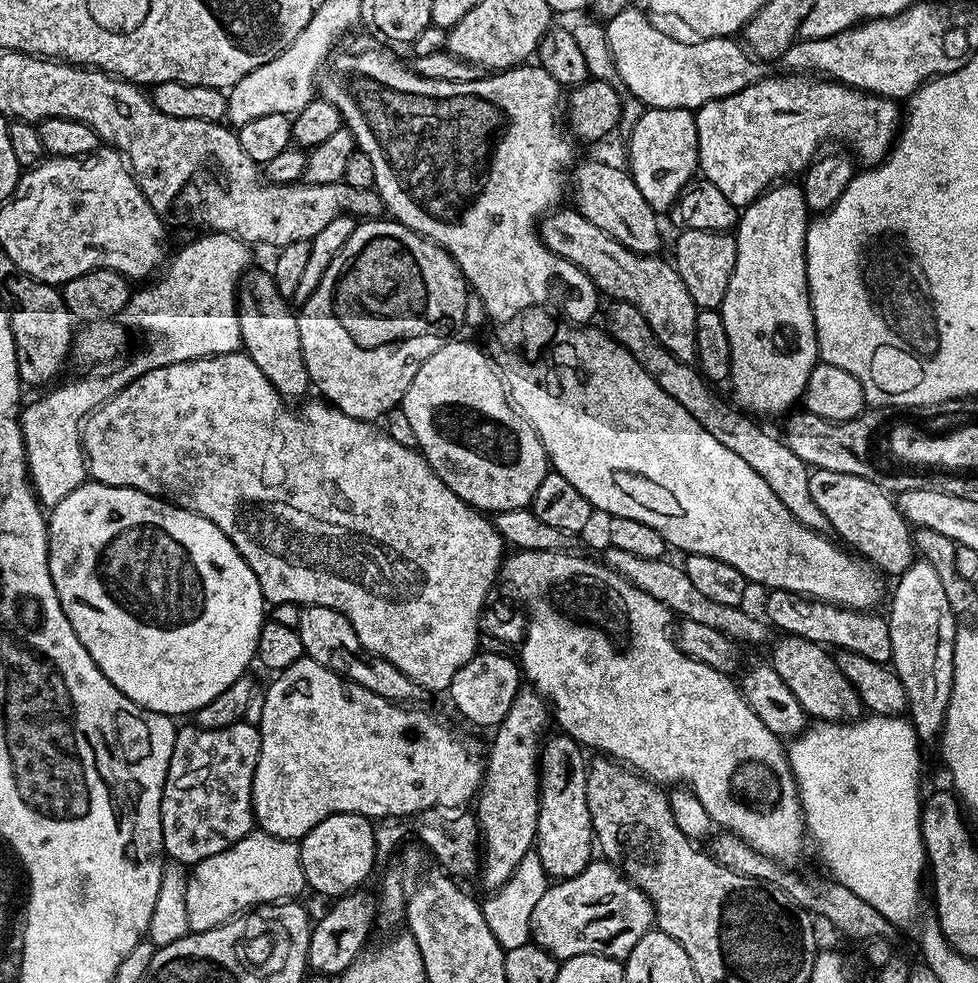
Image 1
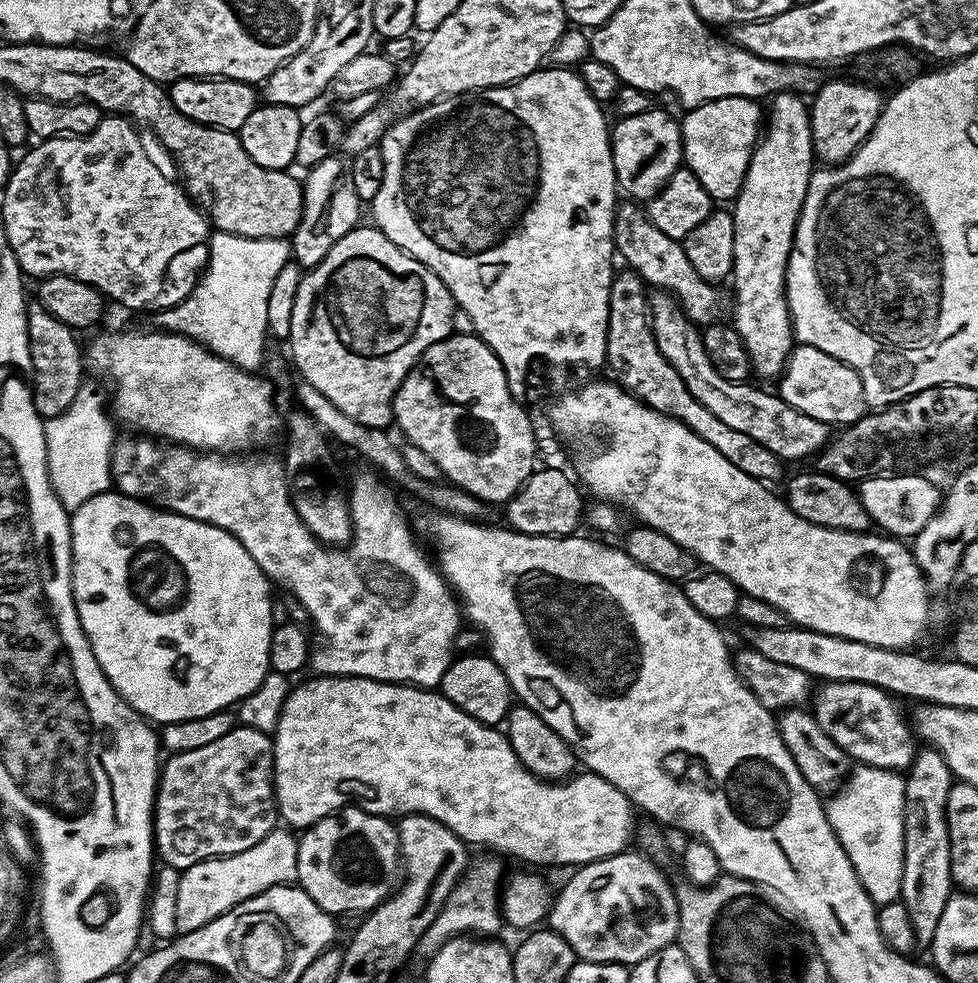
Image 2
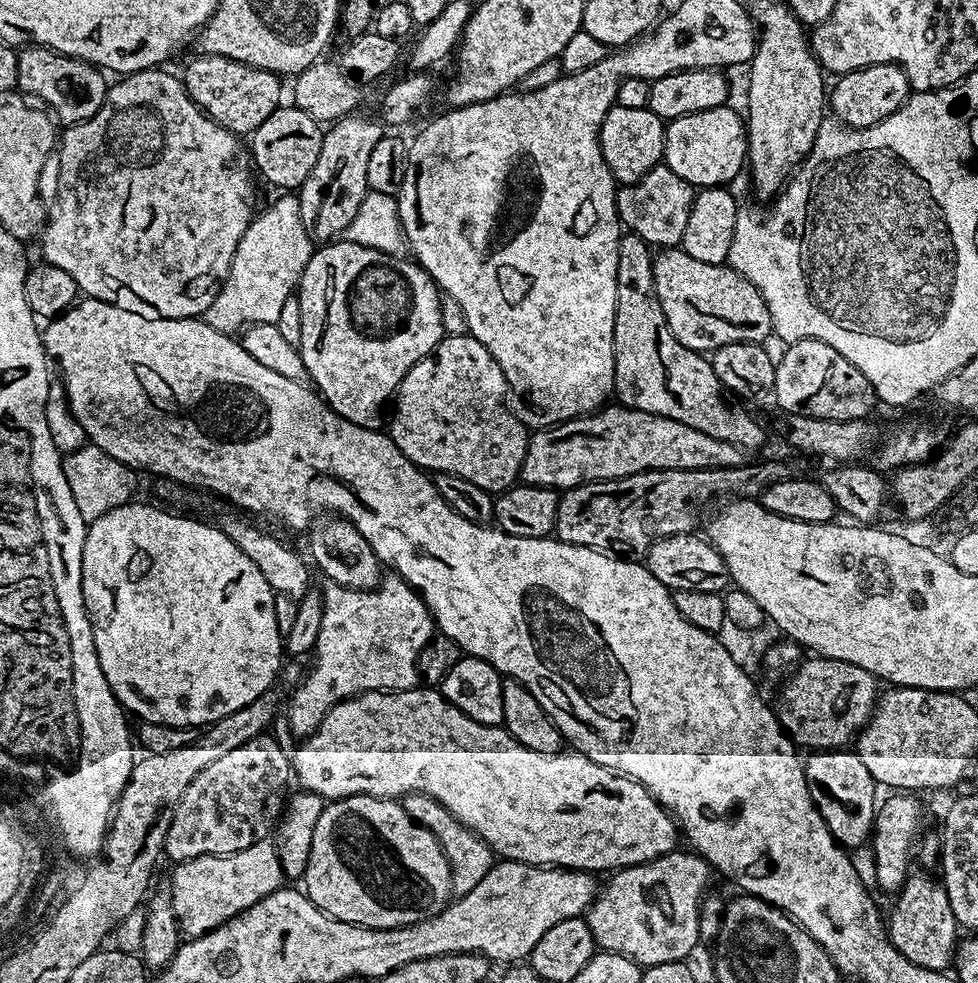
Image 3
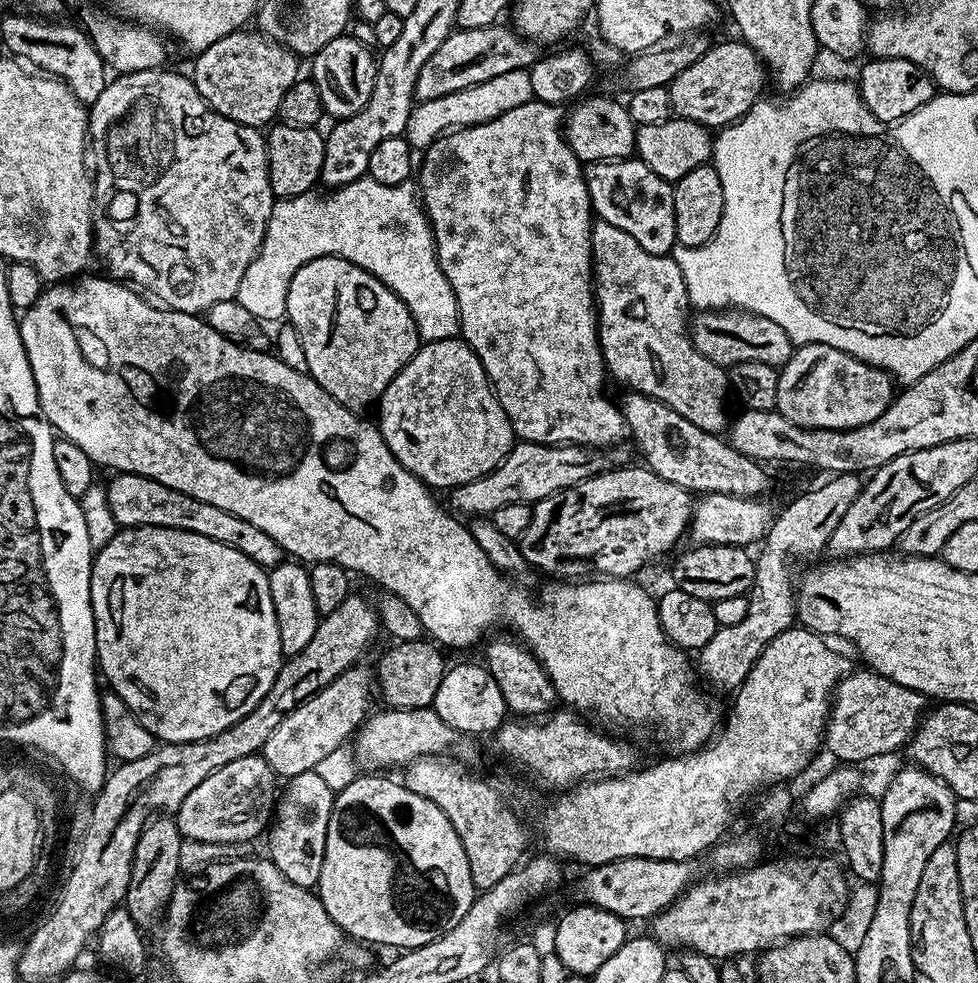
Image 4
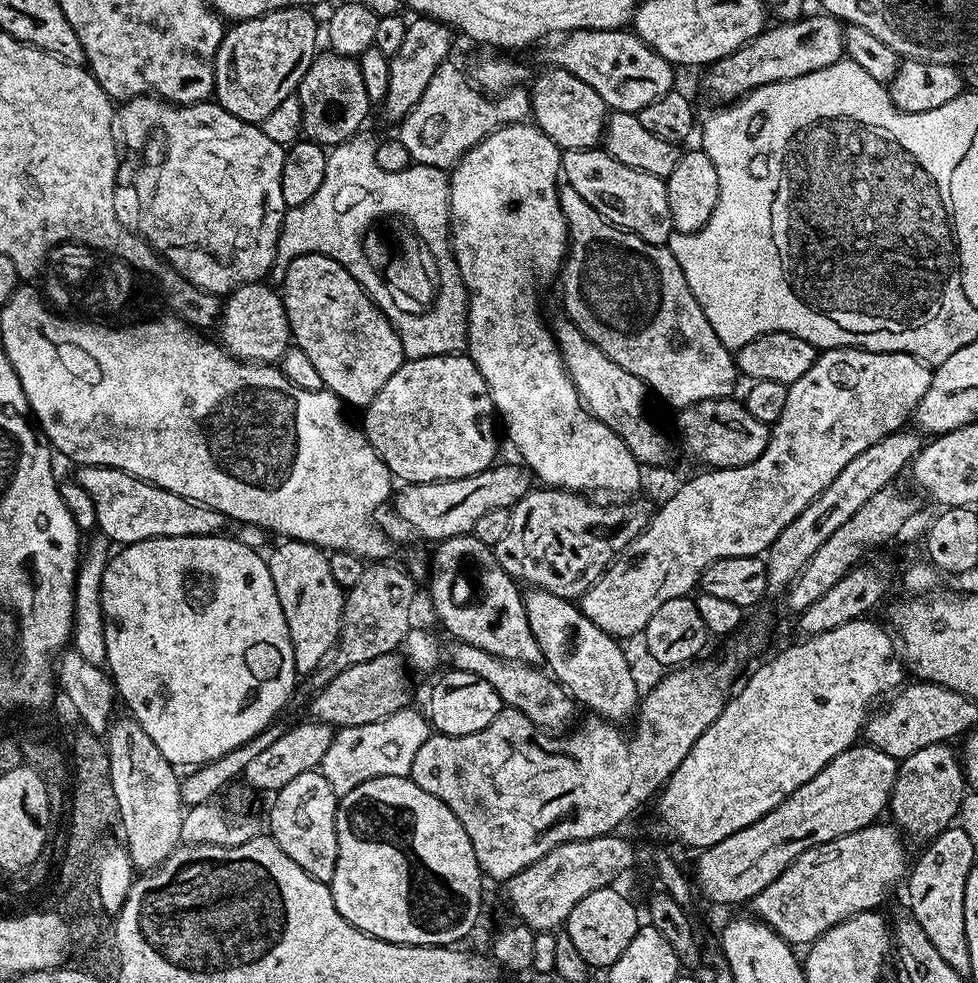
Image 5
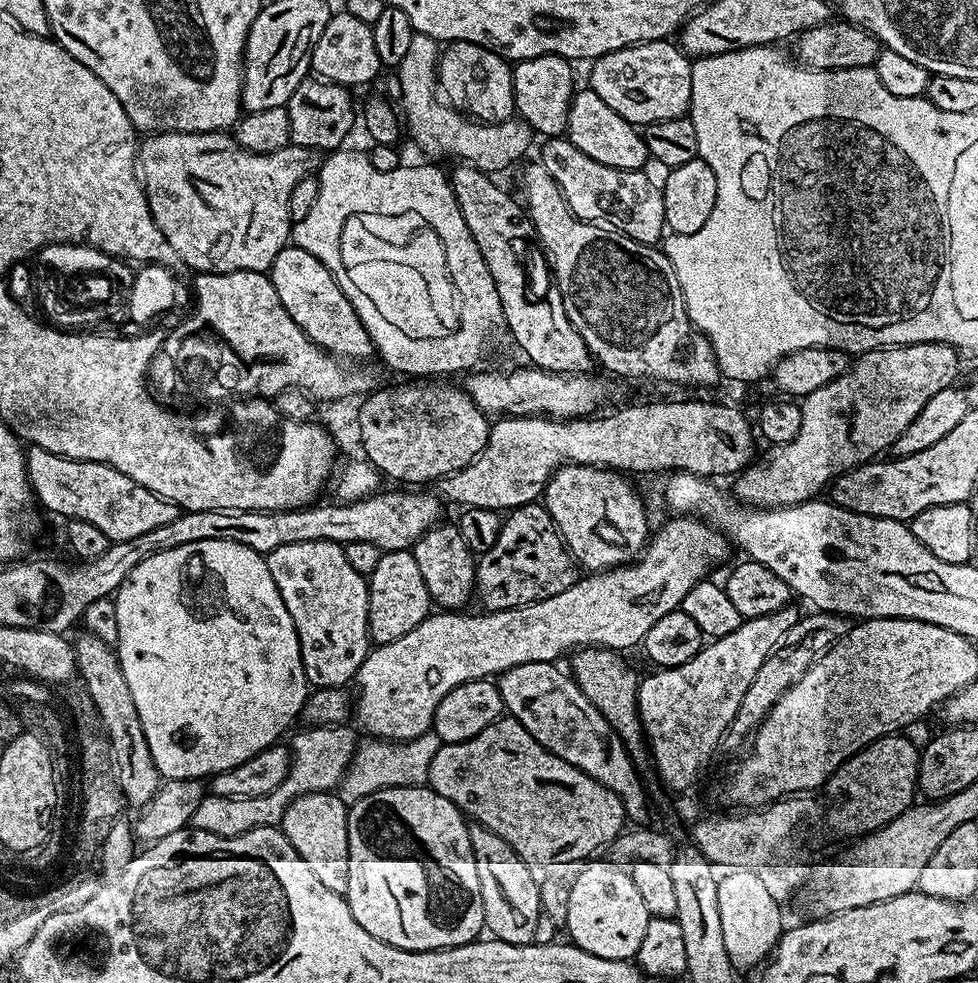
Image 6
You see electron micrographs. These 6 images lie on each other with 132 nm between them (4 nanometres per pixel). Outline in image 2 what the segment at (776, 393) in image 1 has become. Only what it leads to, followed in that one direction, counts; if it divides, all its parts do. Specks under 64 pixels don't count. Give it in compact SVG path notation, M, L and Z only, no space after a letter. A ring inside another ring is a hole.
M779 92L771 97L770 103L772 105L766 108L766 123L763 125L762 135L756 141L750 166L731 209L734 218L734 262L730 285L732 284L732 292L736 295L736 305L732 308L730 320L750 354L753 373L757 377L760 375L776 378L783 372L784 363L794 347L792 316L788 313L788 299L784 293L784 275L792 253L802 202L806 198L808 183L814 171L814 153L808 117L809 105L805 97L794 92Z

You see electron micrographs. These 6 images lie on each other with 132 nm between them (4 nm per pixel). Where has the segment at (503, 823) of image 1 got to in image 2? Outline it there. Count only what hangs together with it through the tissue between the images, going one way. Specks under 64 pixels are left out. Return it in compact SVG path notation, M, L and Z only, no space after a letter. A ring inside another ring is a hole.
M489 857L478 861L475 859L464 875L458 879L438 918L434 918L430 930L426 930L426 934L422 934L422 938L416 943L415 955L417 957L432 957L447 940L452 940L456 935L473 934L482 938L494 938L500 934L498 932L504 926L500 903L506 871L504 872L499 859Z

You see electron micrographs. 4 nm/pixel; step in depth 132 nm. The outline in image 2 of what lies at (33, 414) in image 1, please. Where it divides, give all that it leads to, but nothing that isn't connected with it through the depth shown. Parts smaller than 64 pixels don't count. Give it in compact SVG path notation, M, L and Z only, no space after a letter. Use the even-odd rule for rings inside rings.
M219 230L207 241L208 265L204 277L192 288L181 304L160 312L156 320L161 329L189 336L215 356L228 360L247 372L259 373L264 364L264 339L269 339L266 306L274 278L292 260L292 246L287 239L242 238ZM81 386L74 402L70 402L62 414L44 420L48 477L54 494L70 514L76 512L82 502L90 502L90 498L113 487L112 445L118 436L112 433L112 424L114 420L106 407L105 393L103 396L88 386Z

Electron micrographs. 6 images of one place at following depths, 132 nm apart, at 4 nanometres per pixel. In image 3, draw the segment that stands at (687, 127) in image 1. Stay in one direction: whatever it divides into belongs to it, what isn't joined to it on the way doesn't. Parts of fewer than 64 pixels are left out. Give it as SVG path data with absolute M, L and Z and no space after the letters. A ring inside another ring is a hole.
M615 103L602 118L600 127L600 149L606 166L617 185L638 182L664 158L665 121L658 118L649 108L630 110L630 106Z

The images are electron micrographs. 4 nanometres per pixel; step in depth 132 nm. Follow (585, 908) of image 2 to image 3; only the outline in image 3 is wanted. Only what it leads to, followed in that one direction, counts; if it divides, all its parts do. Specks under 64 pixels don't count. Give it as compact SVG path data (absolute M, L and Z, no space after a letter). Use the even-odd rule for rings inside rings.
M680 851L611 873L612 881L599 889L586 913L597 949L622 954L641 966L689 959L687 956L701 943L699 912L701 900L710 888L710 865L695 851Z

